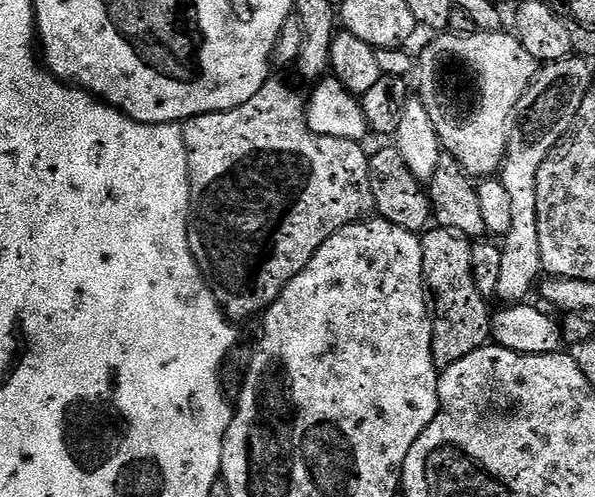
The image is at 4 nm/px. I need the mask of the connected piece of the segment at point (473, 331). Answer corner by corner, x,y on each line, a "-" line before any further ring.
435,226
421,236
422,277
426,281
426,294
432,325
432,357
434,365
444,369
460,361
476,349
487,346
491,338
492,311
488,301
476,289
472,277
471,240
457,231

